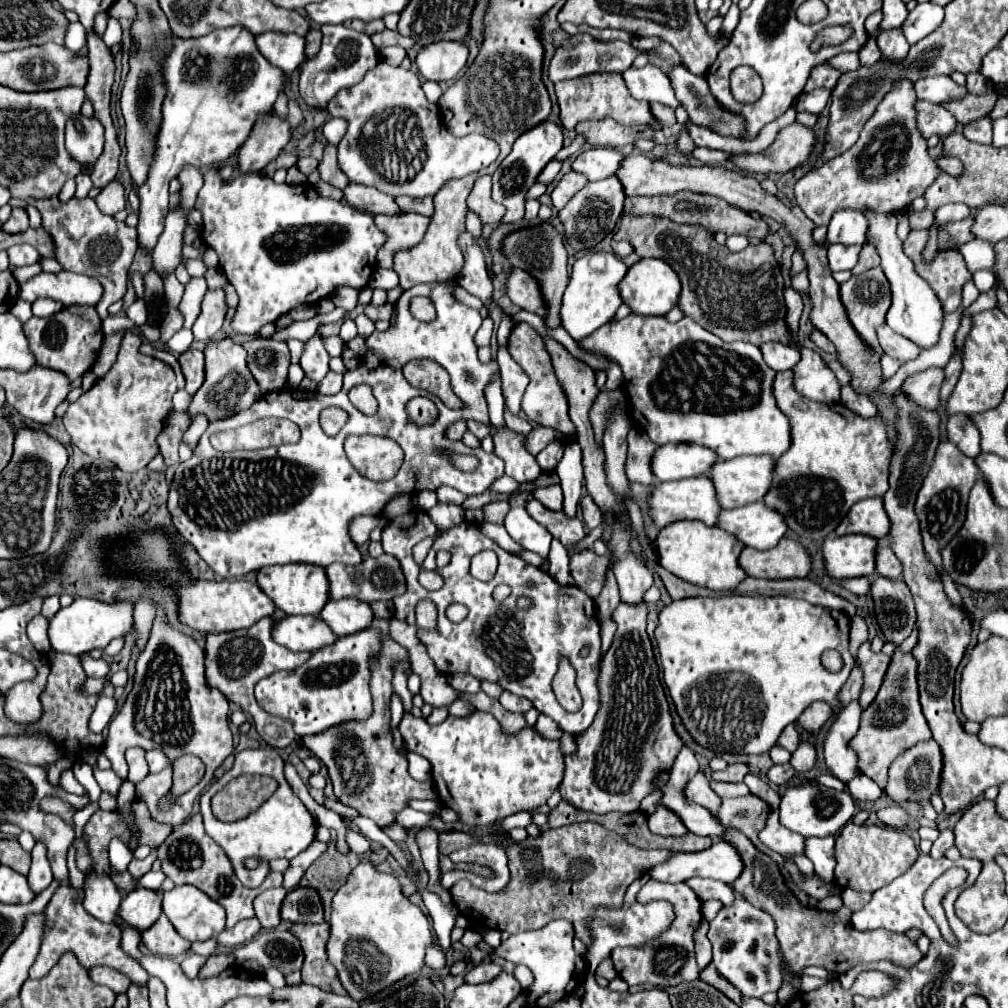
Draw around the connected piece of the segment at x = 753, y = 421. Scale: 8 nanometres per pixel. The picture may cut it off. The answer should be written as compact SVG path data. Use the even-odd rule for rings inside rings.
M630 313L616 323L602 325L598 331L578 341L578 345L622 367L624 393L628 395L634 425L646 431L656 445L698 443L714 449L722 459L734 459L740 455L780 457L792 445L790 421L778 409L772 393L776 371L764 363L760 349L752 343L726 343L702 329L690 317L684 317L678 323L668 323L666 317L642 317Z

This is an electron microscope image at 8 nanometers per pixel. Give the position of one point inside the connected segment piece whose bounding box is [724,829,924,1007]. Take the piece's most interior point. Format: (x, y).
(808, 936)

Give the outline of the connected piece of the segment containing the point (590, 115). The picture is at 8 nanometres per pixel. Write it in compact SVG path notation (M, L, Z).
M594 73L594 75L582 75L578 79L570 79L570 81L560 81L556 83L556 95L560 105L560 121L568 131L572 131L580 121L606 119L606 117L628 127L650 125L652 129L662 129L662 125L656 121L656 117L650 111L650 103L638 101L630 95L622 73Z

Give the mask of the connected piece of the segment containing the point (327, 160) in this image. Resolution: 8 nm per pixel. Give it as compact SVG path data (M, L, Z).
M328 143L326 149L324 149L324 159L322 163L318 165L318 171L320 171L320 177L322 181L328 181L330 185L338 187L338 189L344 189L348 185L348 177L342 173L342 169L338 167L338 159L336 159L336 153L338 153L338 147Z

